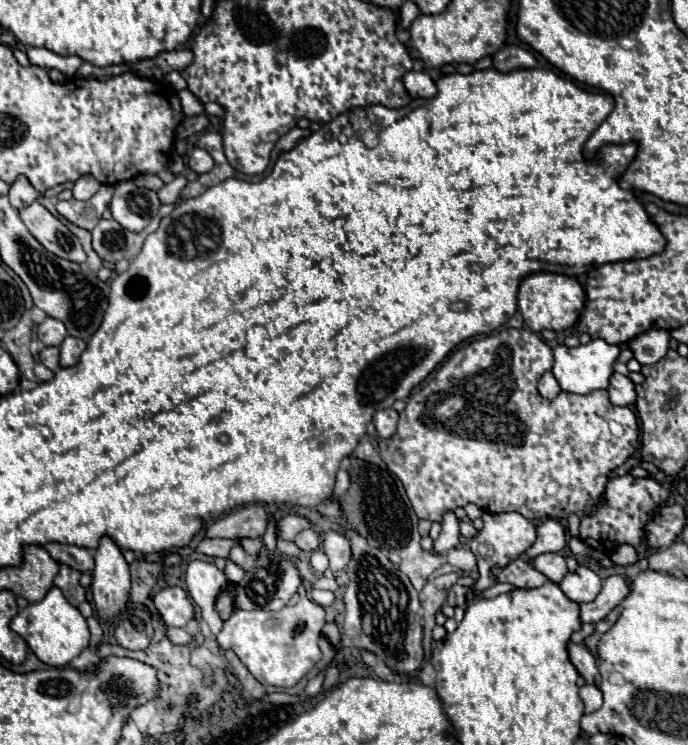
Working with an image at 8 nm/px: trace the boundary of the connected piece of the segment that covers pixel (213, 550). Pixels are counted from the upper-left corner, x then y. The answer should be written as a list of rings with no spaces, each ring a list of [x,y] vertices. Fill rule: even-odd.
[[[206,538],[199,543],[196,551],[207,556],[226,558],[237,543],[237,539]]]

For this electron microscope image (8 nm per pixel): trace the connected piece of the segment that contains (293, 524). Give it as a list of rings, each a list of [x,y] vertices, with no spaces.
[[[284,514],[278,520],[278,536],[288,542],[294,542],[294,538],[306,528],[312,528],[310,520],[304,516],[298,516],[298,514]]]

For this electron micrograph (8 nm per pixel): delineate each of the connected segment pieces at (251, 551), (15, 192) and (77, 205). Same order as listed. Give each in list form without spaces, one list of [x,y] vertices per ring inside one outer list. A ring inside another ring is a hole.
[[[244,538],[239,540],[239,544],[244,548],[245,552],[250,556],[259,555],[263,544],[258,539]]]
[[[20,176],[12,186],[10,186],[10,192],[8,192],[8,198],[10,198],[10,204],[16,208],[16,210],[22,210],[26,208],[26,204],[32,204],[34,200],[38,200],[38,192],[32,188],[32,184]]]
[[[102,184],[100,190],[86,202],[80,202],[80,200],[60,200],[56,204],[56,210],[72,224],[80,226],[80,228],[86,228],[86,230],[92,230],[100,218],[102,218],[102,212],[106,208],[106,204],[112,200],[114,196],[114,186],[106,186]]]

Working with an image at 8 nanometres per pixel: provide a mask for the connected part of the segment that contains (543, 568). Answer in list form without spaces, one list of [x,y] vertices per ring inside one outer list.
[[[540,554],[536,558],[526,560],[534,570],[542,572],[544,576],[548,576],[552,582],[560,582],[564,578],[564,574],[568,572],[564,556],[560,554]]]

